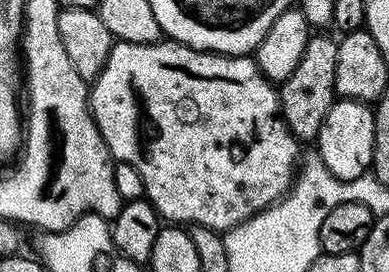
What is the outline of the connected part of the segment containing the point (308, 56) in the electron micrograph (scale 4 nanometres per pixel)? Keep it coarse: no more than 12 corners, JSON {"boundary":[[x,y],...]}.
{"boundary":[[310,35],[281,116],[298,141],[323,126],[335,90],[337,40]]}

